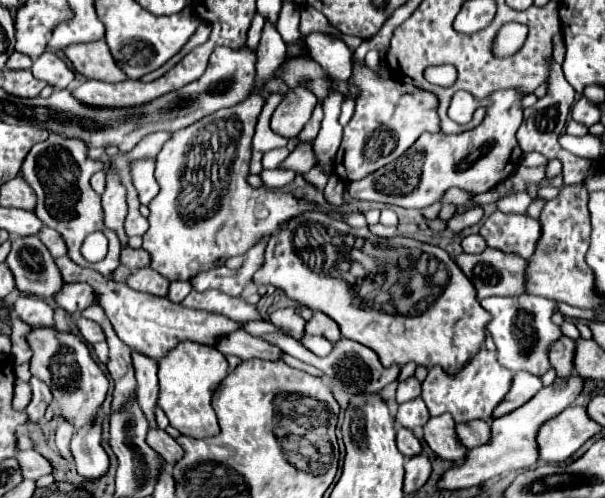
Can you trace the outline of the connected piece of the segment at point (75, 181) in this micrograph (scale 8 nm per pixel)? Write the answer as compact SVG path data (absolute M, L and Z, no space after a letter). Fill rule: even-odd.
M50 134L48 140L44 142L38 142L26 156L24 164L22 164L22 170L20 170L20 176L32 186L32 190L36 192L38 196L38 202L36 202L36 208L34 208L34 214L48 226L48 228L54 228L62 234L66 246L68 246L68 256L84 266L84 268L92 268L92 270L98 270L100 274L108 276L118 264L118 254L120 254L120 240L114 238L114 234L108 234L104 224L102 224L102 208L100 208L100 196L92 190L90 186L90 178L94 172L102 170L104 164L98 162L98 160L88 160L86 156L86 146L82 140L70 140L70 138L64 138L64 136L58 136L58 134ZM96 230L102 230L110 240L108 240L108 254L102 262L98 264L90 264L82 258L80 254L80 244L82 240L90 234L90 232L96 232Z

